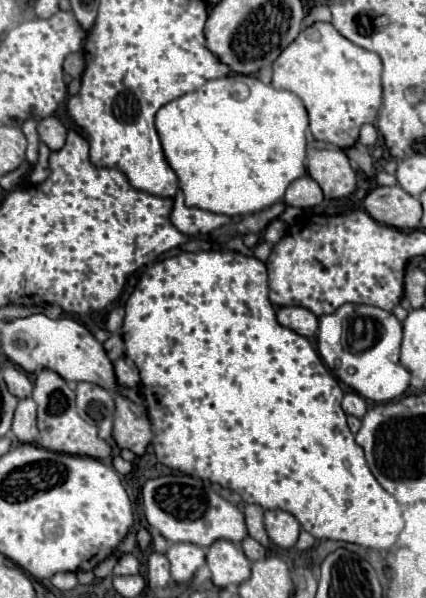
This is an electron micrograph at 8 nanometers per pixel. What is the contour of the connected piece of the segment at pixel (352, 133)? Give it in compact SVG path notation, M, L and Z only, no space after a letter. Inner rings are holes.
M313 23L281 51L273 63L275 89L295 93L309 113L309 129L315 141L347 149L357 143L359 129L377 119L381 107L381 59L345 39L331 23Z

